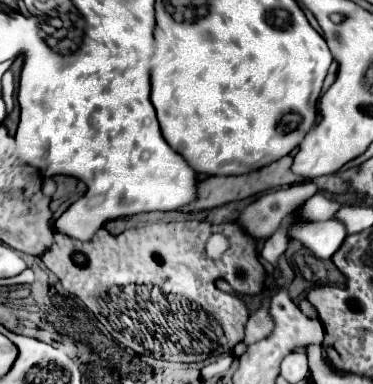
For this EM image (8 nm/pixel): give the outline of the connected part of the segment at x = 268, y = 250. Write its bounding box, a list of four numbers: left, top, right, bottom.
[261,230,289,266]

